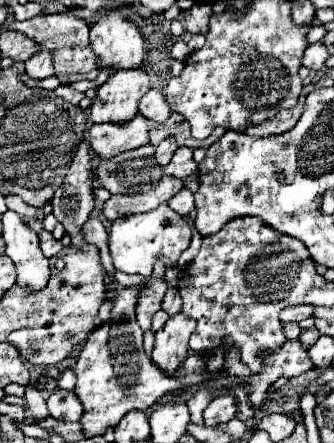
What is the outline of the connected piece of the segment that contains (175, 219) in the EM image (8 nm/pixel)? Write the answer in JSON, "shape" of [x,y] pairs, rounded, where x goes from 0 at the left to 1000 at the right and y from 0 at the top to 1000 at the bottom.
{"shape":[[[500,460],[392,492],[356,492],[326,510],[326,569],[338,578],[344,609],[374,619],[422,619],[434,628],[452,623],[452,605],[476,582],[494,582],[506,596],[524,596],[548,564],[566,560],[572,546],[572,506],[554,492],[536,492]]]}

